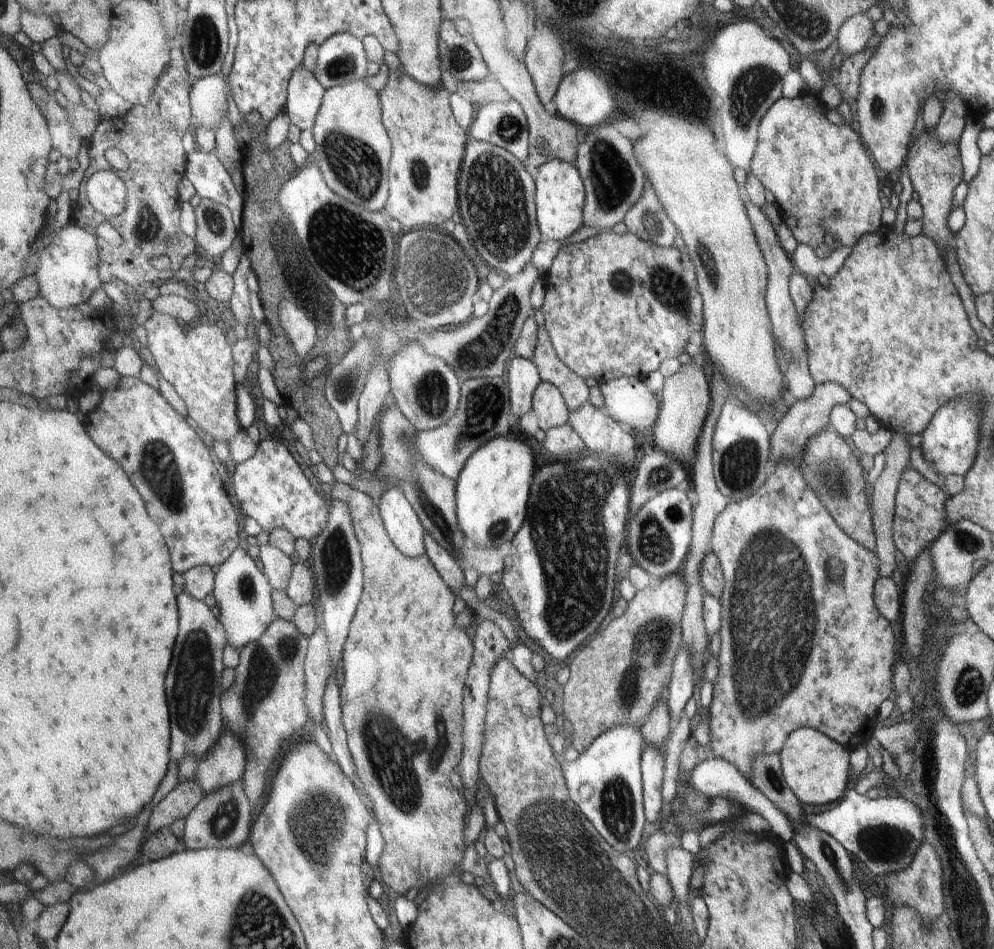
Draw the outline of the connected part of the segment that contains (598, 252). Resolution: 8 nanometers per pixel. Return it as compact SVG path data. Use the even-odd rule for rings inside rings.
M612 231L600 232L587 241L564 245L554 262L548 282L547 301L542 311L545 315L545 326L550 331L557 353L572 370L575 370L584 378L594 377L599 384L622 378L623 376L640 377L644 380L652 372L660 371L665 360L677 359L680 354L684 354L686 346L690 344L692 334L698 331L702 332L703 330L703 300L698 292L697 271L694 266L694 259L690 256L690 253L688 251L682 252L676 246L673 249L658 246L632 232L628 232L625 235L616 234Z

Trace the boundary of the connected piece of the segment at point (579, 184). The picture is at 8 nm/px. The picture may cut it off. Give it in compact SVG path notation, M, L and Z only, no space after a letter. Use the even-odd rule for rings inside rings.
M556 159L540 167L538 184L538 217L547 239L563 241L574 236L586 224L587 187L581 171L570 162Z

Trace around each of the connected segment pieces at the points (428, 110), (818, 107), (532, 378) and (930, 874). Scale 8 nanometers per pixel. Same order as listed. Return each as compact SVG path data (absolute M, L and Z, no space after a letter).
M389 70L386 88L380 92L384 123L390 126L390 136L394 138L394 166L392 166L392 196L388 214L396 218L404 228L412 230L424 228L426 224L442 226L446 220L454 218L460 208L460 172L469 145L470 132L456 123L448 88L430 88L400 70Z
M810 91L793 99L784 96L778 99L757 128L757 150L750 166L750 172L758 178L758 182L774 194L780 218L798 244L806 244L810 248L816 248L823 242L826 231L830 232L837 245L854 246L862 236L883 228L877 165L863 146L861 136L850 125L832 124L826 116L828 112L829 108L820 96Z
M516 357L509 368L509 385L513 402L513 422L519 423L520 416L533 410L533 398L543 378L533 359Z
M926 840L921 845L913 858L913 861L902 871L891 875L887 884L886 899L890 899L896 907L908 905L917 910L923 918L923 924L928 925L945 911L943 893L943 868L940 857L934 847Z

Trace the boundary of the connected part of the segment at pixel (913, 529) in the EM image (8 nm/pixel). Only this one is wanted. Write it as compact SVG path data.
M904 469L895 494L895 515L893 518L893 541L896 548L904 554L910 565L921 550L939 537L946 528L945 500L948 494L940 484L934 484L916 470Z

